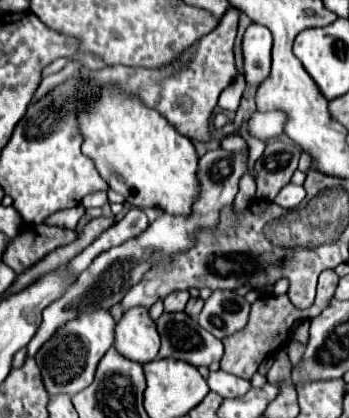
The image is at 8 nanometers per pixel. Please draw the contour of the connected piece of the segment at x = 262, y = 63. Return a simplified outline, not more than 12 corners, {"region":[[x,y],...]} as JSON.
{"region":[[271,30],[243,36],[245,80],[259,86],[271,70]]}

